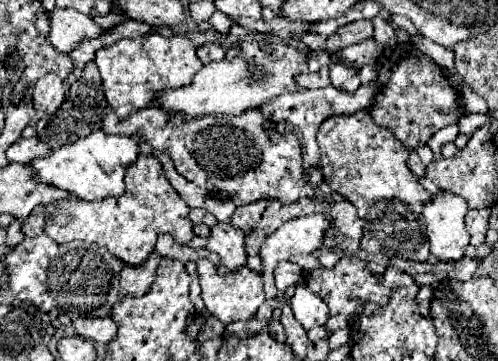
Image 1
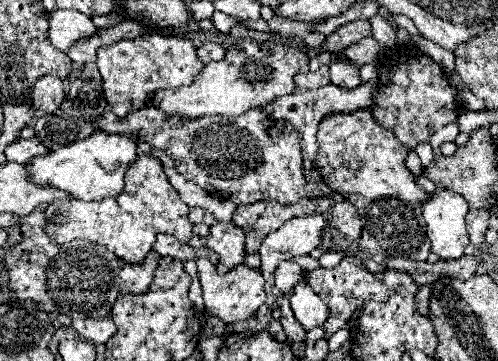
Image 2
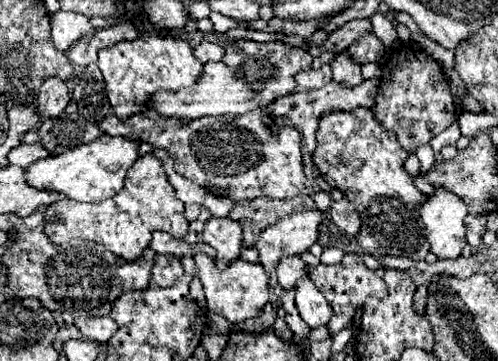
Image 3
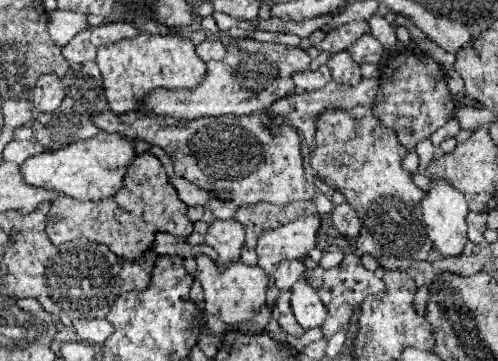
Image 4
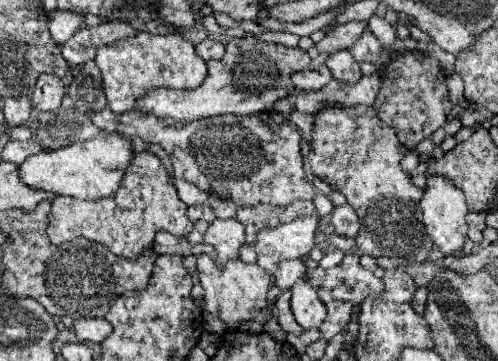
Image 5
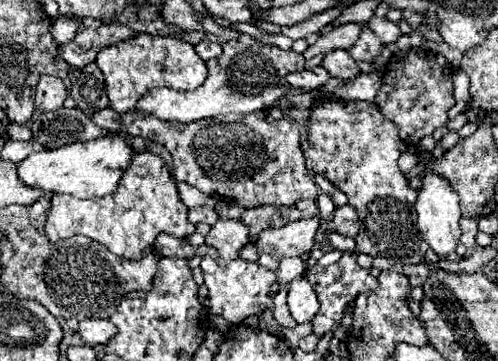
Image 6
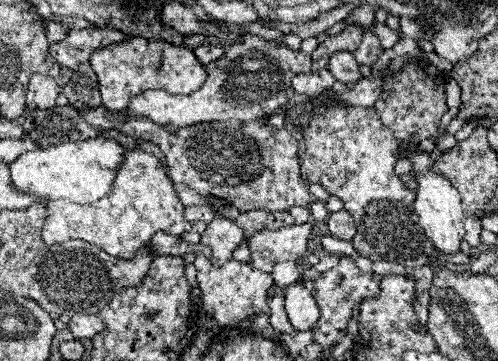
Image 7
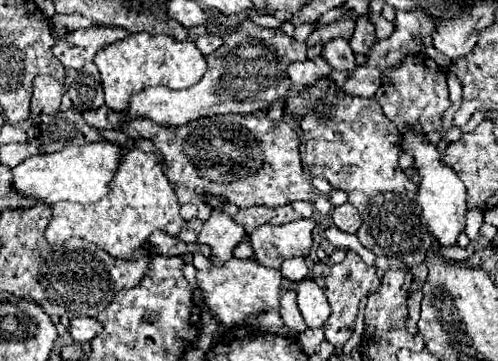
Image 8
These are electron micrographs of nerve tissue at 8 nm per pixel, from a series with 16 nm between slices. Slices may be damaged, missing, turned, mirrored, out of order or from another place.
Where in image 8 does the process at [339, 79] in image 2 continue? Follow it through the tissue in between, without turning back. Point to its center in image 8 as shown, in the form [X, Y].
[339, 56]

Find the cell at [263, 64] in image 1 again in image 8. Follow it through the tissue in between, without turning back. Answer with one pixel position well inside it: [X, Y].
[250, 69]

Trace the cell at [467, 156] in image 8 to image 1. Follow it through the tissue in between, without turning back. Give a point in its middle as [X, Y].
[474, 174]

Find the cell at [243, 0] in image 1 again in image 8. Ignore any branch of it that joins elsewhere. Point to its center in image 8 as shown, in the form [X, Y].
[232, 2]

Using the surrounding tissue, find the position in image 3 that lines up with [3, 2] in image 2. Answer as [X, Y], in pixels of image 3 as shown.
[6, 4]

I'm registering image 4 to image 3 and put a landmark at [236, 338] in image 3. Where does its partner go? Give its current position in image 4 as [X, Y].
[231, 339]

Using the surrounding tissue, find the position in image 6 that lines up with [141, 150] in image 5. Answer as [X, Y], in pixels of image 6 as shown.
[144, 150]

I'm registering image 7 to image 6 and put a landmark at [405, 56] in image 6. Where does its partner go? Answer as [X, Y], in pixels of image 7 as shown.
[400, 64]

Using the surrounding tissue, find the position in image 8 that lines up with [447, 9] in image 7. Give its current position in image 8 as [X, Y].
[445, 3]

